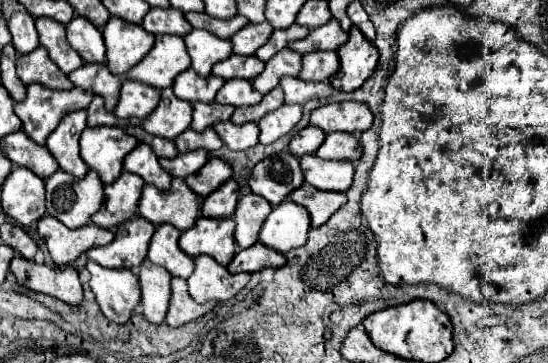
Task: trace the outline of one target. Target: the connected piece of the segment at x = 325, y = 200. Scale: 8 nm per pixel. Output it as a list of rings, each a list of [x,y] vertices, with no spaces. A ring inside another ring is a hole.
[[[303,184],[303,188],[297,188],[295,192],[291,192],[287,200],[307,208],[311,216],[311,224],[313,228],[317,228],[325,224],[335,214],[335,210],[345,204],[347,198],[341,192],[323,192],[323,190],[313,188],[311,184]]]

